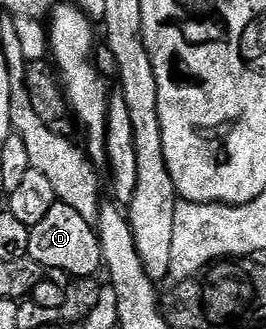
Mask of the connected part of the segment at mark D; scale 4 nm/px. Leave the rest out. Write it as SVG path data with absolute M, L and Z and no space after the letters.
M56 202L51 213L31 228L29 233L28 258L34 259L39 266L50 272L62 271L65 277L87 279L96 276L102 270L101 236L97 234L94 224L79 215L67 204Z

